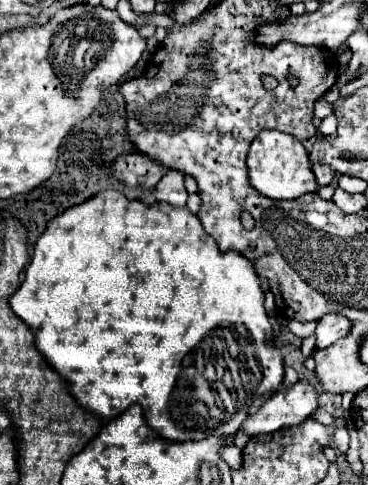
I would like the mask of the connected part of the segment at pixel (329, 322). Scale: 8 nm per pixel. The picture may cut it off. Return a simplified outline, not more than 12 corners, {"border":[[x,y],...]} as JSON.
{"border":[[324,315],[316,347],[326,349],[350,331],[344,315]]}

